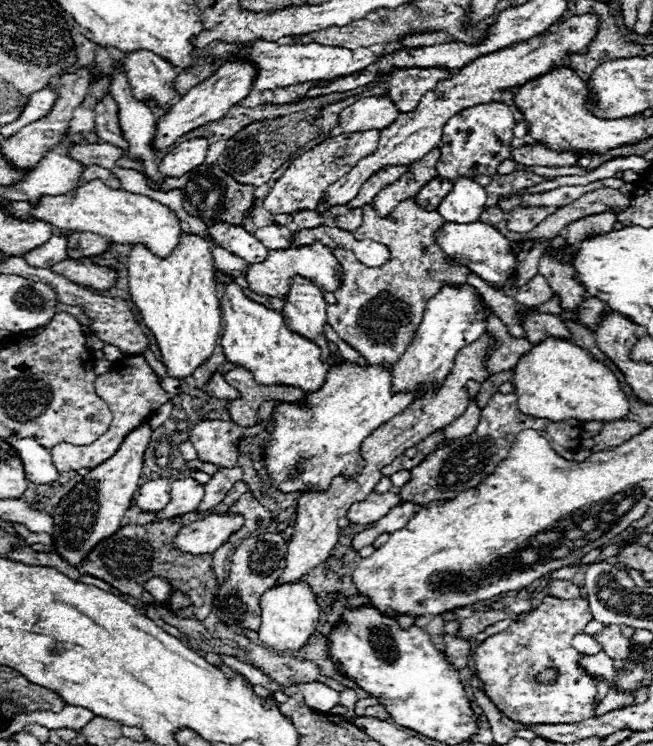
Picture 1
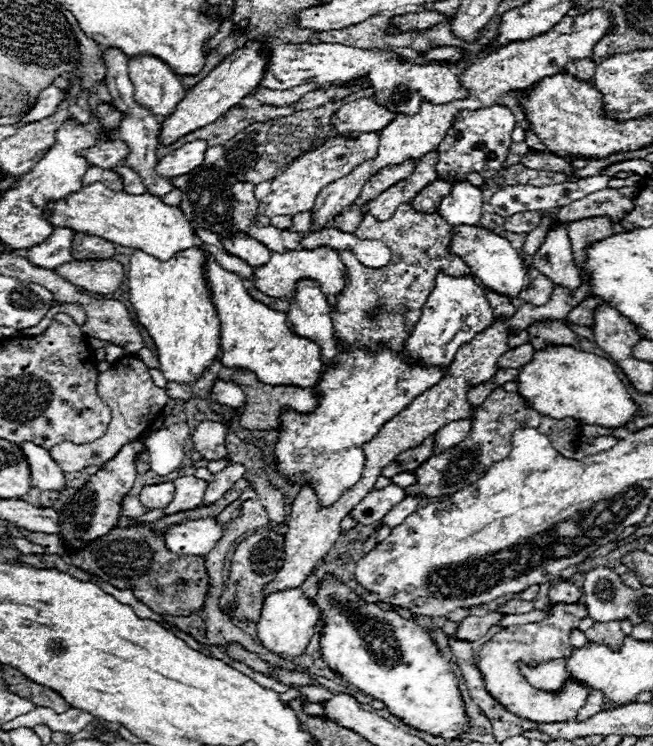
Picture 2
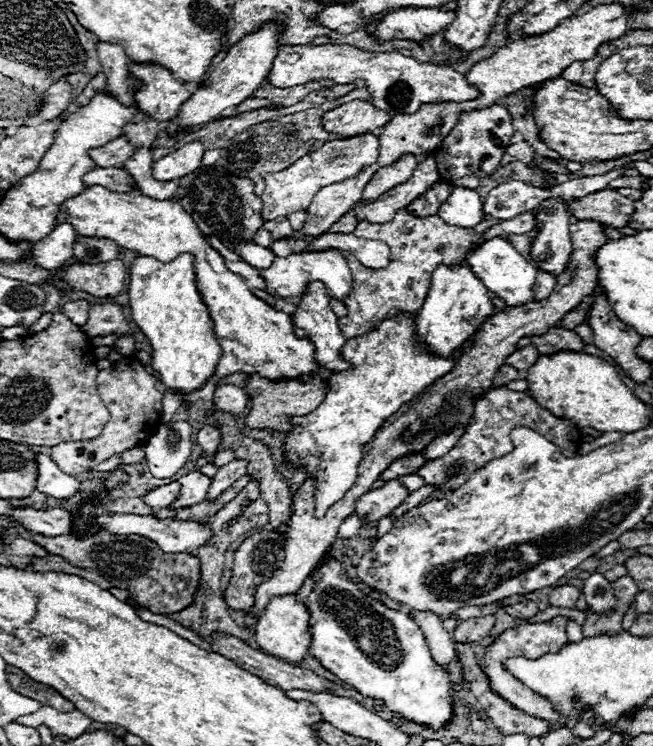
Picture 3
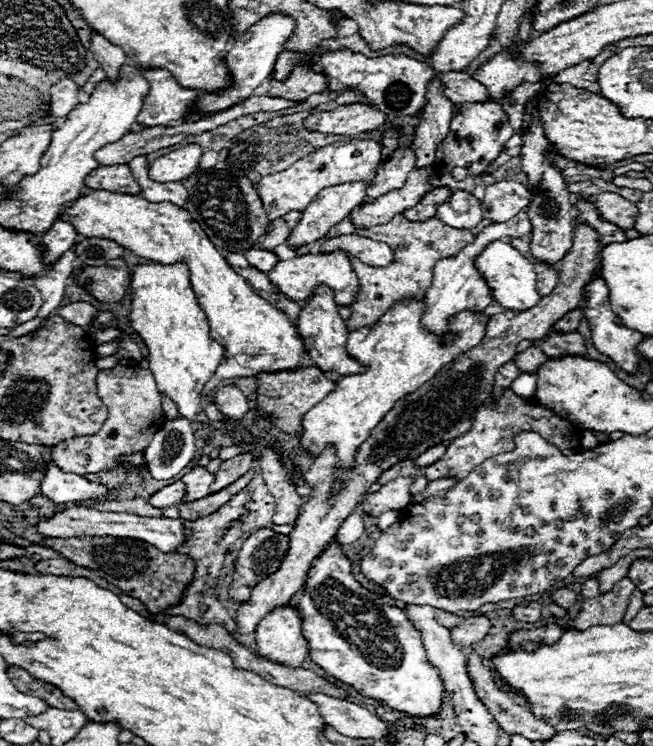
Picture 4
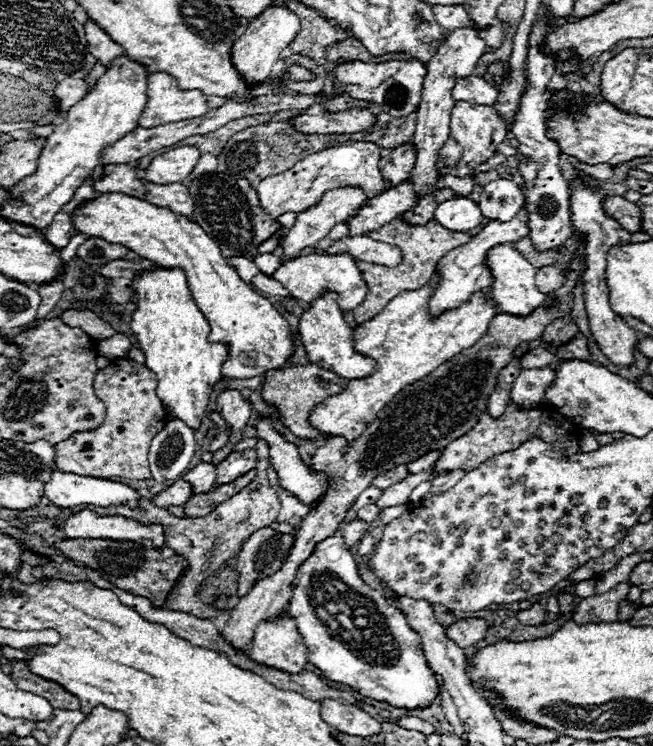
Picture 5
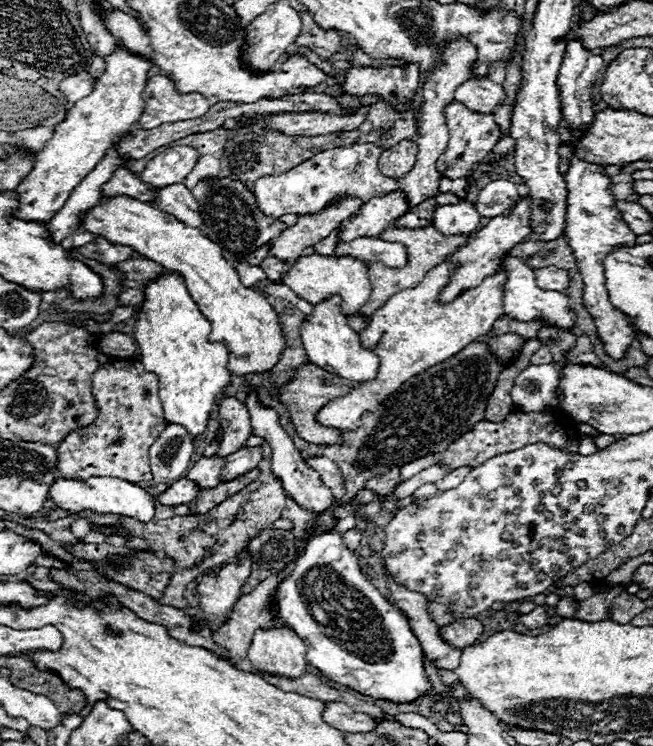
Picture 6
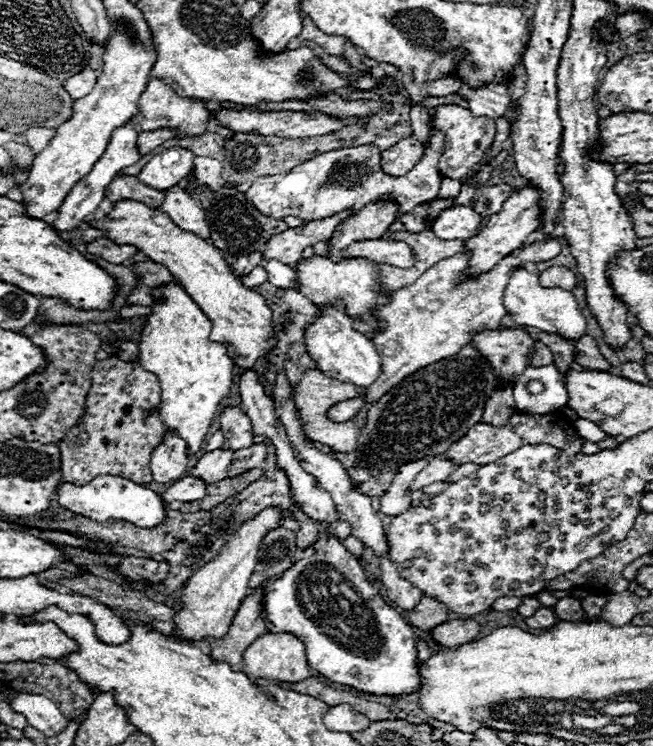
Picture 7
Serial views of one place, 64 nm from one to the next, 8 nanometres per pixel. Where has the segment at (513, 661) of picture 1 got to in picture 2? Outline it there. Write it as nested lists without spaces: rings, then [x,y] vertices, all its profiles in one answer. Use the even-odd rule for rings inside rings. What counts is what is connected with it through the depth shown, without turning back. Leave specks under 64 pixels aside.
[[[548,604],[550,616],[542,622],[530,622],[524,626],[510,626],[494,634],[486,644],[482,644],[478,652],[478,670],[486,680],[486,690],[494,696],[504,708],[520,718],[528,718],[532,722],[568,722],[578,716],[578,710],[586,704],[592,688],[580,684],[574,678],[568,678],[560,692],[544,692],[532,688],[524,676],[520,676],[518,660],[524,664],[542,664],[542,660],[558,660],[572,654],[570,632],[580,626],[580,620],[588,616],[588,608],[584,604]]]

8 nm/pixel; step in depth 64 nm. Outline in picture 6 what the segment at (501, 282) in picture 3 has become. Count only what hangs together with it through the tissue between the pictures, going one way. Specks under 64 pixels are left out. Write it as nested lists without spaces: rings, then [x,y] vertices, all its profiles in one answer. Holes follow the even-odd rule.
[[[508,252],[500,260],[500,268],[506,270],[506,282],[504,282],[504,288],[502,288],[502,294],[504,294],[502,302],[504,302],[504,312],[506,312],[508,318],[516,318],[516,320],[522,320],[522,322],[542,318],[550,326],[556,324],[560,328],[574,328],[574,312],[570,310],[568,296],[562,294],[562,292],[556,292],[556,290],[540,290],[536,286],[534,270],[522,258],[510,256],[510,252]]]

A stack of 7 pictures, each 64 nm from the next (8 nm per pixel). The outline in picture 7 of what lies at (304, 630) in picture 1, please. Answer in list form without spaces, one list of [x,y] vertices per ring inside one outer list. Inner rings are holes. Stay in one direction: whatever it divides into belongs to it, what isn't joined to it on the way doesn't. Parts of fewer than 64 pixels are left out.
[[[286,632],[278,634],[264,634],[254,640],[250,648],[244,652],[244,672],[256,680],[256,678],[270,678],[270,680],[282,680],[282,682],[300,682],[310,676],[310,668],[306,662],[306,648],[304,644]]]

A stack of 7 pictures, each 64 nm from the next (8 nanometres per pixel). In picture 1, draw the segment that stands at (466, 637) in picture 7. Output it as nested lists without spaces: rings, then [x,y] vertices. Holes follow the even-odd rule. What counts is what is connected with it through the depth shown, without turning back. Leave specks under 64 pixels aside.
[[[502,610],[476,612],[474,616],[464,618],[464,620],[460,622],[460,632],[458,632],[458,636],[460,636],[460,638],[472,638],[474,634],[482,632],[486,626],[492,626],[492,624],[496,624],[496,622],[500,622],[500,620],[506,620],[506,618],[508,618],[508,614],[502,612]]]

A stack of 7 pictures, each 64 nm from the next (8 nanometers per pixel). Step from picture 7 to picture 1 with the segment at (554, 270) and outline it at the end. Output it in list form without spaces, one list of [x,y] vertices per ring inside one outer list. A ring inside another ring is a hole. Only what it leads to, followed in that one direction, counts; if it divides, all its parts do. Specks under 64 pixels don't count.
[[[534,276],[526,286],[522,286],[520,290],[516,290],[512,294],[512,298],[522,304],[522,306],[528,306],[528,308],[536,308],[544,302],[548,302],[552,298],[552,290],[548,286],[548,282],[544,280],[544,276]]]

